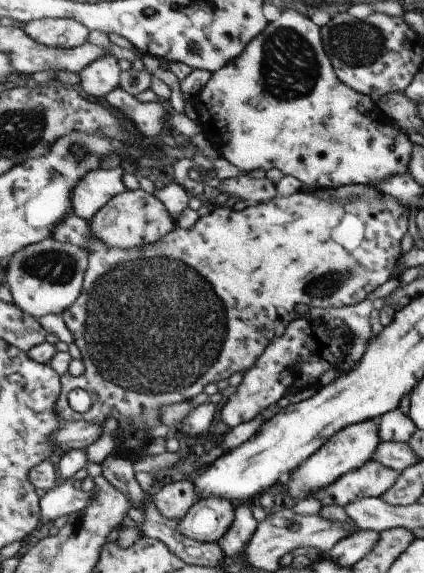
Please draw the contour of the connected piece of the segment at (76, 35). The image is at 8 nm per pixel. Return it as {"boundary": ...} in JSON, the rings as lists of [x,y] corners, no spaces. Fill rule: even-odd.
{"boundary":[[[70,18],[36,19],[23,26],[36,42],[56,48],[78,48],[89,41],[90,28]]]}

